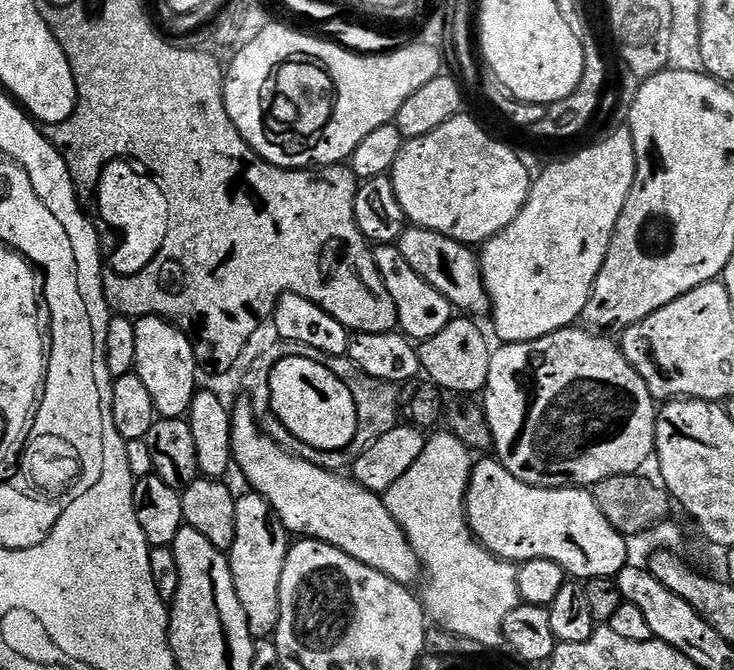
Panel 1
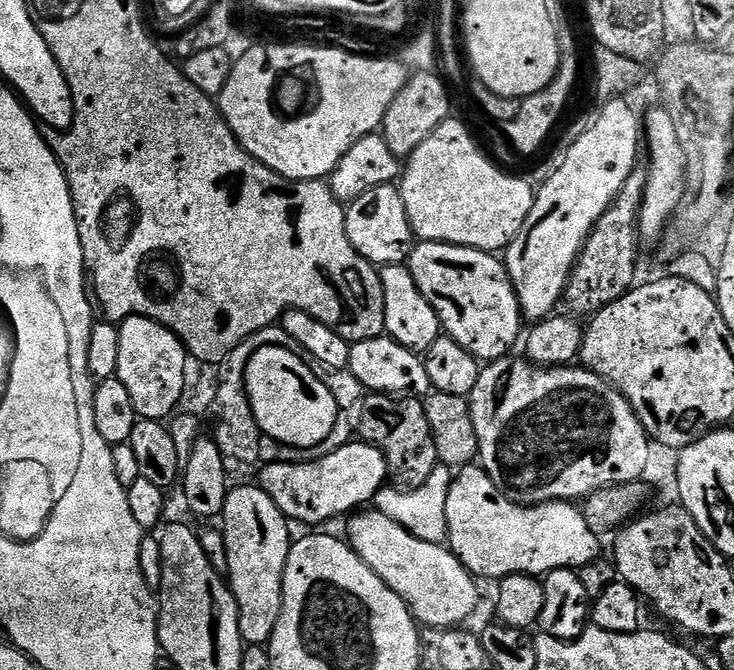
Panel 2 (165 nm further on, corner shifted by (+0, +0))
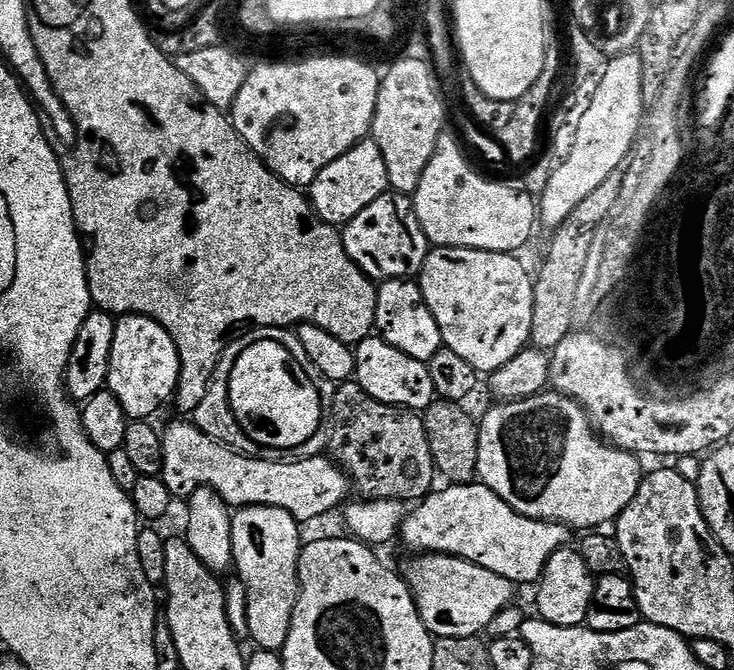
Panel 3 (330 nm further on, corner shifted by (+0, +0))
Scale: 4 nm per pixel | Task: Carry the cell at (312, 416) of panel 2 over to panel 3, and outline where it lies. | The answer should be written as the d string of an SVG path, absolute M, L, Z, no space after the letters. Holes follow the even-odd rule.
M271 339L245 348L234 362L228 379L228 401L234 410L234 418L238 418L238 426L242 426L242 430L246 430L249 438L261 449L300 448L320 428L320 392L304 373L305 365L292 357L290 349L276 343L275 339Z

